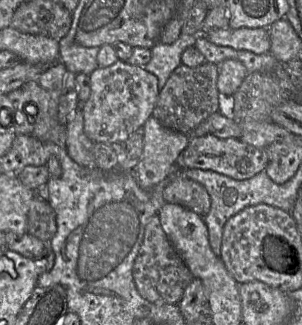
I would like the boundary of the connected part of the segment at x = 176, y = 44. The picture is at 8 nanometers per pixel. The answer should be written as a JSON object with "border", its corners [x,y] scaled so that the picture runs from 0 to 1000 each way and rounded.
{"border":[[[666,95],[632,108],[596,108],[563,135],[526,129],[497,148],[497,188],[464,206],[520,237],[526,280],[543,268],[573,215],[603,197],[599,169],[606,157],[619,145],[646,138],[646,126],[662,102]]]}

